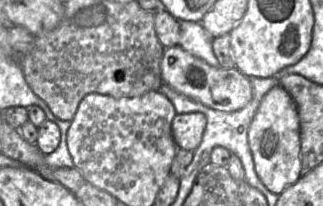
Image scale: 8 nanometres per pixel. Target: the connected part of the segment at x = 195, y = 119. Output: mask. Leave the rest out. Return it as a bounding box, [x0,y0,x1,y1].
[172,112,207,151]

